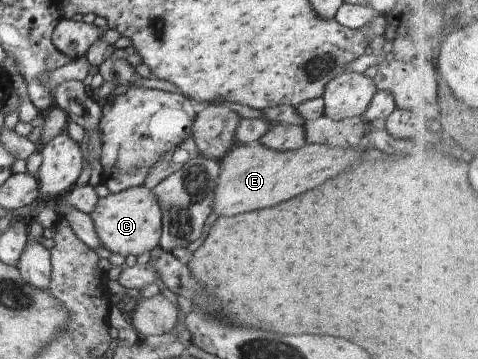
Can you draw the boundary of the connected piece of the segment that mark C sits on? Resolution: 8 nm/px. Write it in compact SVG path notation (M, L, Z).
M144 184L100 197L89 215L100 244L108 253L137 257L158 248L163 231L161 208L154 191Z

